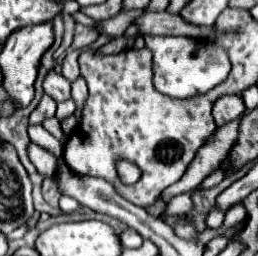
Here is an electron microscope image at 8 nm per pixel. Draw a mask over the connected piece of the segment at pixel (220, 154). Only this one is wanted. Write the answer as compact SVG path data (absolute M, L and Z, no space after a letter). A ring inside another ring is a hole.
M238 120L228 122L226 126L218 128L214 132L214 136L198 150L196 158L192 160L190 168L186 170L186 174L172 186L168 186L162 192L162 198L168 202L170 198L182 194L182 192L192 192L212 170L216 170L218 166L222 166L222 162L226 160L228 150L234 146L236 136L238 136Z

